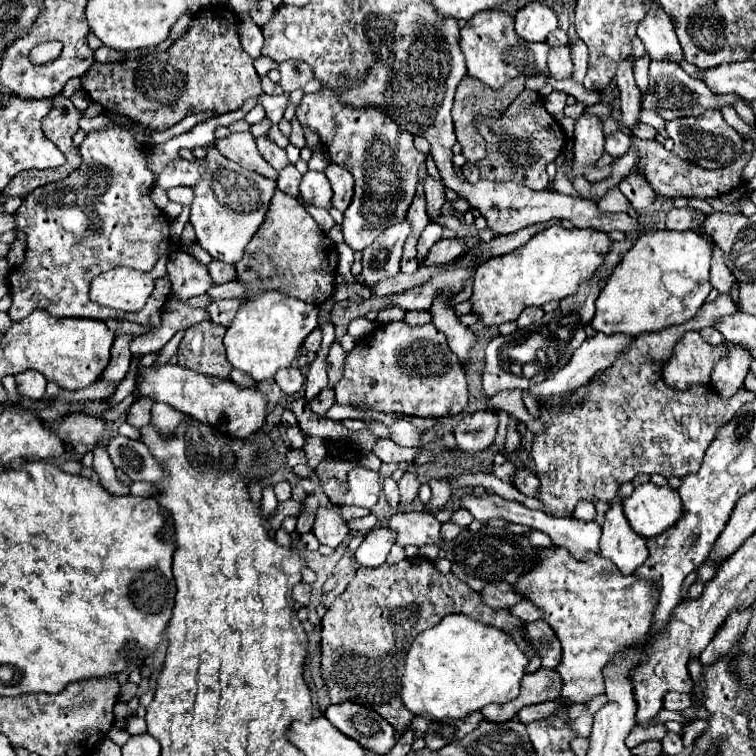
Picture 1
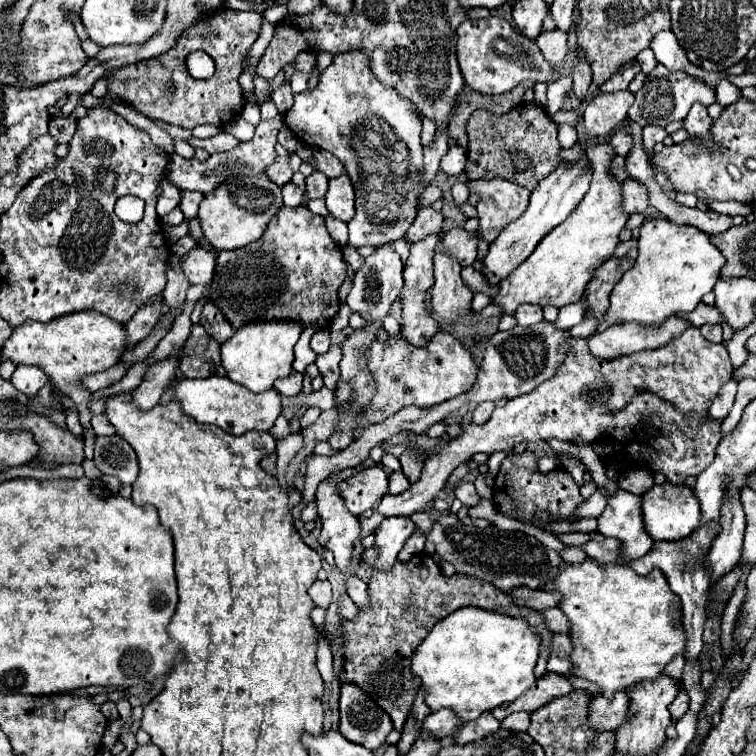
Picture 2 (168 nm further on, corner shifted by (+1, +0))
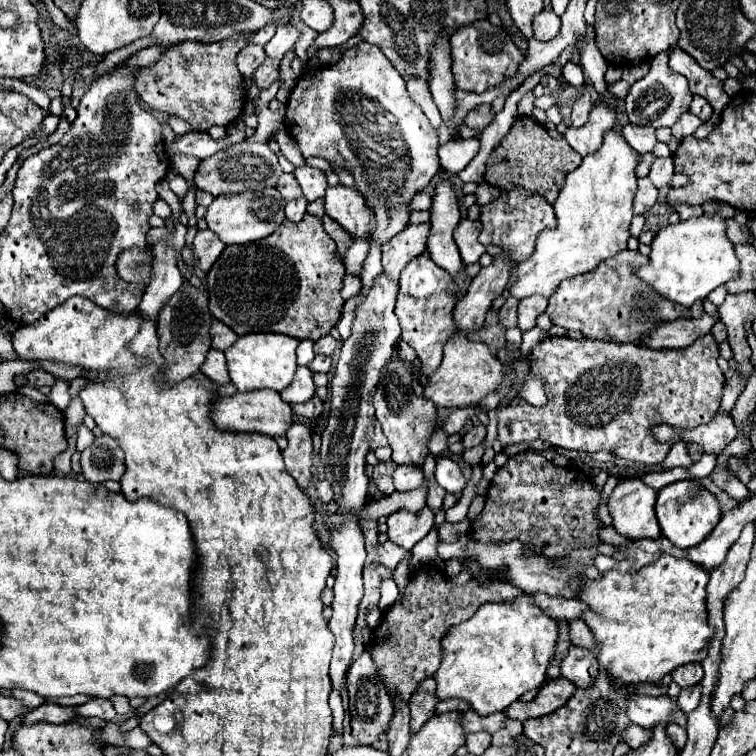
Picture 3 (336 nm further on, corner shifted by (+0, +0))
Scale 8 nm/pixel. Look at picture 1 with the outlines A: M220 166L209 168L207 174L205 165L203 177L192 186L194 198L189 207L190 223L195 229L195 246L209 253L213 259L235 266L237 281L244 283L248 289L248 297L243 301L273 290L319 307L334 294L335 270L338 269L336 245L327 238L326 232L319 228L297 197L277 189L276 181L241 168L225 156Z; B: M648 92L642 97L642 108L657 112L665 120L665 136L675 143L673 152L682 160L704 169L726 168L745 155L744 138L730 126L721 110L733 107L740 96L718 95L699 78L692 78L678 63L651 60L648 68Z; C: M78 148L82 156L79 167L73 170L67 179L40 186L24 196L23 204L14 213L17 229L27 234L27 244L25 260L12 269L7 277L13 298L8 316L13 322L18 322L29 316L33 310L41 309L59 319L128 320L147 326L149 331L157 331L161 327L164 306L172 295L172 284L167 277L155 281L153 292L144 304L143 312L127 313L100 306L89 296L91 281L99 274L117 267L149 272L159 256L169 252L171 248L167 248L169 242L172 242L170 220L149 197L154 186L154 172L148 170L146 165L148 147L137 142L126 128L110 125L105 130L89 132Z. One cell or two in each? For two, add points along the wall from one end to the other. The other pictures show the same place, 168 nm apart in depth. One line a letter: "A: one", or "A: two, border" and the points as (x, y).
A: two, border (276, 188), (271, 196), (263, 220), (246, 244), (242, 257), (234, 265)
B: two, border (720, 111), (706, 110), (700, 116), (676, 117), (665, 121)
C: one

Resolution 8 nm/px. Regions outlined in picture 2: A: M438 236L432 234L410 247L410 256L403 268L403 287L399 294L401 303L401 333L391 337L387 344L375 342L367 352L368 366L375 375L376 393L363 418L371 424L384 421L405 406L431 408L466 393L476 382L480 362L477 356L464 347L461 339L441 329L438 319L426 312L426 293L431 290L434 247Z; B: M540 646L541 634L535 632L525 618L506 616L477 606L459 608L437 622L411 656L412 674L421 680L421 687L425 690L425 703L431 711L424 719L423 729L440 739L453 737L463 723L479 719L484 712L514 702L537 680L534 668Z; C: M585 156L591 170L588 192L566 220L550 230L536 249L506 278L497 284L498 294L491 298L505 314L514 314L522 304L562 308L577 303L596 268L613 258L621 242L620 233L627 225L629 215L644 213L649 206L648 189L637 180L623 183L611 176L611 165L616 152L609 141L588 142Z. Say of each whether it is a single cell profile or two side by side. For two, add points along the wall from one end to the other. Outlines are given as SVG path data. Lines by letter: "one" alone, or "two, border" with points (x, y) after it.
A: two, border (441, 329), (421, 347), (413, 345), (399, 334)
B: two, border (431, 712), (448, 707), (463, 722)
C: two, border (622, 183), (621, 206), (629, 214)

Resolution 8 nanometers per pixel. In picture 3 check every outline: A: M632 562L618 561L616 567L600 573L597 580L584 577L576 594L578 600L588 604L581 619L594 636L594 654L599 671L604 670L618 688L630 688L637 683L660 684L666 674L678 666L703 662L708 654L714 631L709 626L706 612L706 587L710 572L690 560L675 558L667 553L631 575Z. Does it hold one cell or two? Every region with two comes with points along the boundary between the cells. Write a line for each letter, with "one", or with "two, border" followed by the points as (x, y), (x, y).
A: one

